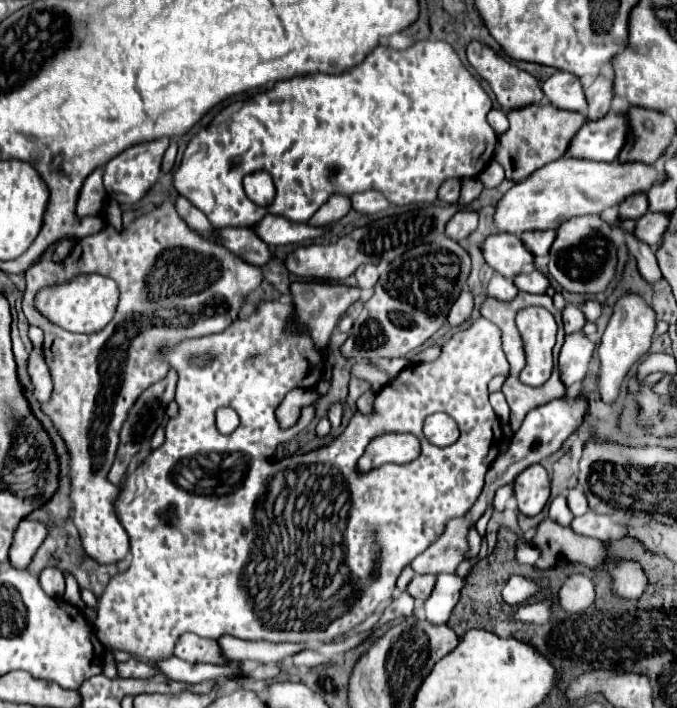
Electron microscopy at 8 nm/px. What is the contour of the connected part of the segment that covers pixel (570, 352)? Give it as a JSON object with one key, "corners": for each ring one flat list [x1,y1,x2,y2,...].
{"corners":[[584,333,564,335,564,345,560,349,560,377,566,387,570,387,586,375,592,351,594,343]]}

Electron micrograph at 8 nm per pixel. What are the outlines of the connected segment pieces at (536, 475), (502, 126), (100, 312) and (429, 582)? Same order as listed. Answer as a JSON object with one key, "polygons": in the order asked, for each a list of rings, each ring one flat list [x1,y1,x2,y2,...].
{"polygons":[[[540,465,526,467,514,479,514,497,520,513,528,517,538,515,550,497,550,479,546,469]],[[492,109,492,111,488,113,488,121,490,121,492,129,494,129,498,135,502,135,502,133,508,129,508,117,506,117,506,113,504,113,502,109]],[[80,275,64,285,42,289,36,299,36,307,52,323,72,331,72,333,90,333,104,329,104,325,114,317,118,305,118,287,114,281,102,275]],[[416,575,410,585,408,585,408,593,414,597,414,599,420,599,420,601,426,601,434,589,434,583,436,583,436,577,434,575]]]}

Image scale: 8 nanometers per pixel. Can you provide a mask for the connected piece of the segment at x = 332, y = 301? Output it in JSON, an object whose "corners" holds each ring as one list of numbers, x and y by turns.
{"corners":[[292,281,290,295,292,295,292,305,298,307,298,319,304,321,302,325,306,325,306,329,310,329,310,337,314,337,318,351,324,351,330,339,330,333,338,325,338,319,354,301,358,301,360,291,356,287,332,285,332,283,322,283,322,281]]}

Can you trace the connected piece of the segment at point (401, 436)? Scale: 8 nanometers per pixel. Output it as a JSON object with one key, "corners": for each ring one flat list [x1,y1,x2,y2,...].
{"corners":[[388,433,370,441,358,459,358,473,368,473,384,463,410,463,420,455,420,443,408,433]]}

